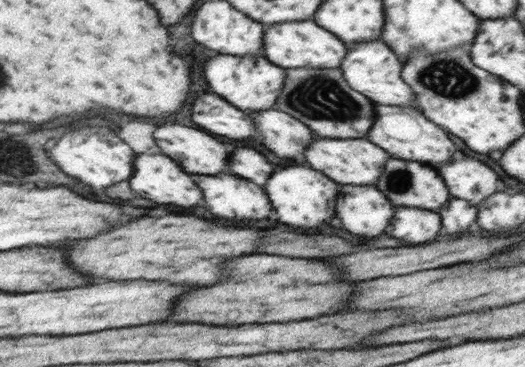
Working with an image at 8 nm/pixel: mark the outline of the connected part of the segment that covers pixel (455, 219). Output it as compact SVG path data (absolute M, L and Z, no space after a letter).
M451 196L438 213L442 215L443 228L447 234L461 234L468 230L474 220L477 220L478 207L472 206L466 200Z

